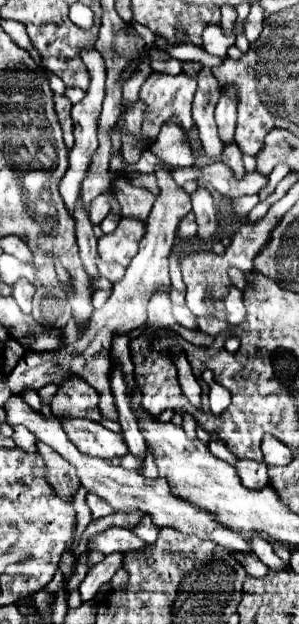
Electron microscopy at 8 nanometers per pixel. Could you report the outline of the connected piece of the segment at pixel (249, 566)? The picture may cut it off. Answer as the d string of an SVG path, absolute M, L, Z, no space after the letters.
M232 554L232 558L236 558L236 560L244 566L244 570L246 570L250 576L254 576L254 578L262 578L264 574L268 574L268 566L266 566L266 564L262 564L262 562L258 560L258 556L256 556L256 554L252 554L252 556Z

